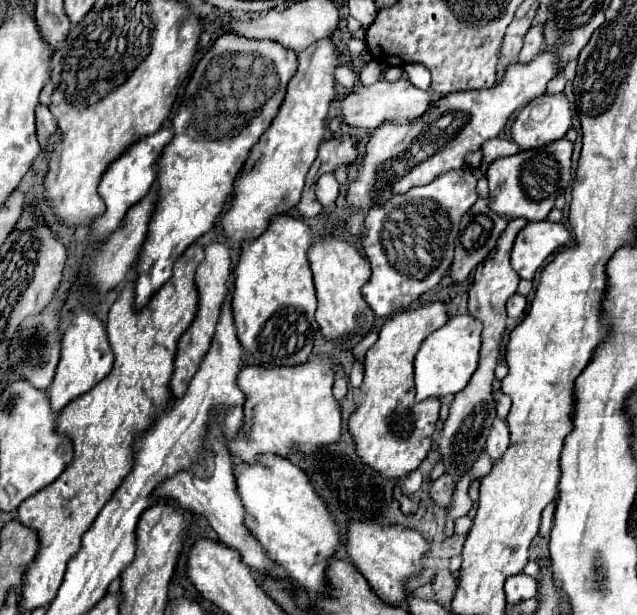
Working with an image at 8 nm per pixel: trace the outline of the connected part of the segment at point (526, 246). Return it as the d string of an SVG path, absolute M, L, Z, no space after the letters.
M539 221L525 225L515 237L511 251L511 265L521 279L533 279L543 261L571 239L569 231L561 223Z

